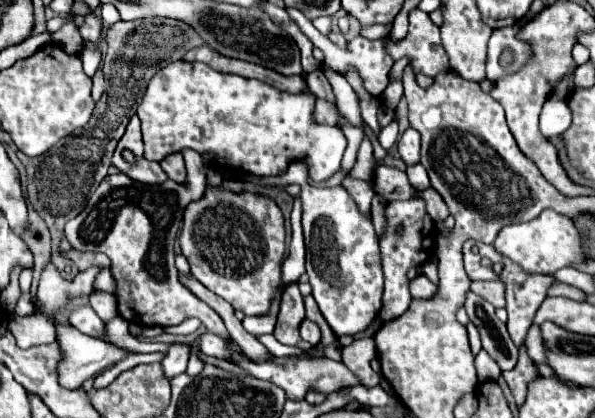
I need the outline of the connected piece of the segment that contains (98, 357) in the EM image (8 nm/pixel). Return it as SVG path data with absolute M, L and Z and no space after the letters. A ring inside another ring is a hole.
M54 318L54 328L56 328L56 342L60 346L60 362L58 362L58 368L56 368L58 382L60 382L60 386L64 386L68 390L82 388L84 380L88 380L90 376L96 376L104 368L108 368L108 366L112 366L118 360L128 356L126 350L120 350L114 344L102 342L98 338L86 336L82 332L78 332L76 328L72 328L70 324L60 324L56 318Z

